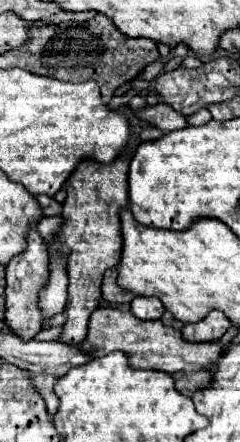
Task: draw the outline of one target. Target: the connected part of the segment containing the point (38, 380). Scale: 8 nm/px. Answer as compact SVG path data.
M35 375L33 377L33 385L35 385L37 393L43 395L45 403L47 403L47 411L49 411L51 417L53 417L53 413L59 407L59 399L57 399L57 395L53 391L53 385L55 383L57 383L57 377L53 377L53 375Z

